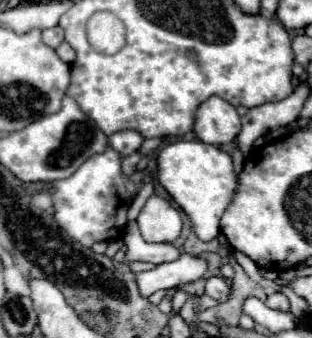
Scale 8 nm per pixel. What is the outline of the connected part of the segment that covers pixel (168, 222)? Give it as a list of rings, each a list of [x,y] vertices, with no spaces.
[[[160,196],[148,198],[136,222],[142,238],[152,244],[174,244],[182,232],[182,218],[178,210]]]

